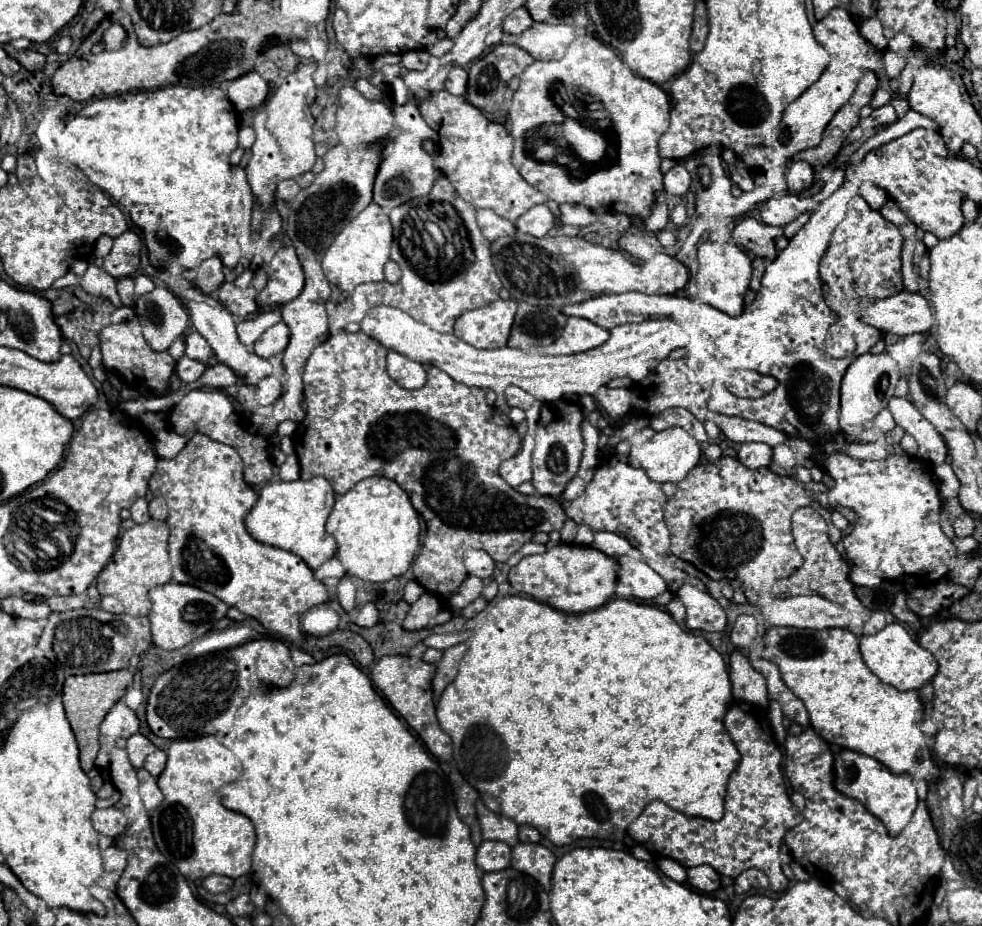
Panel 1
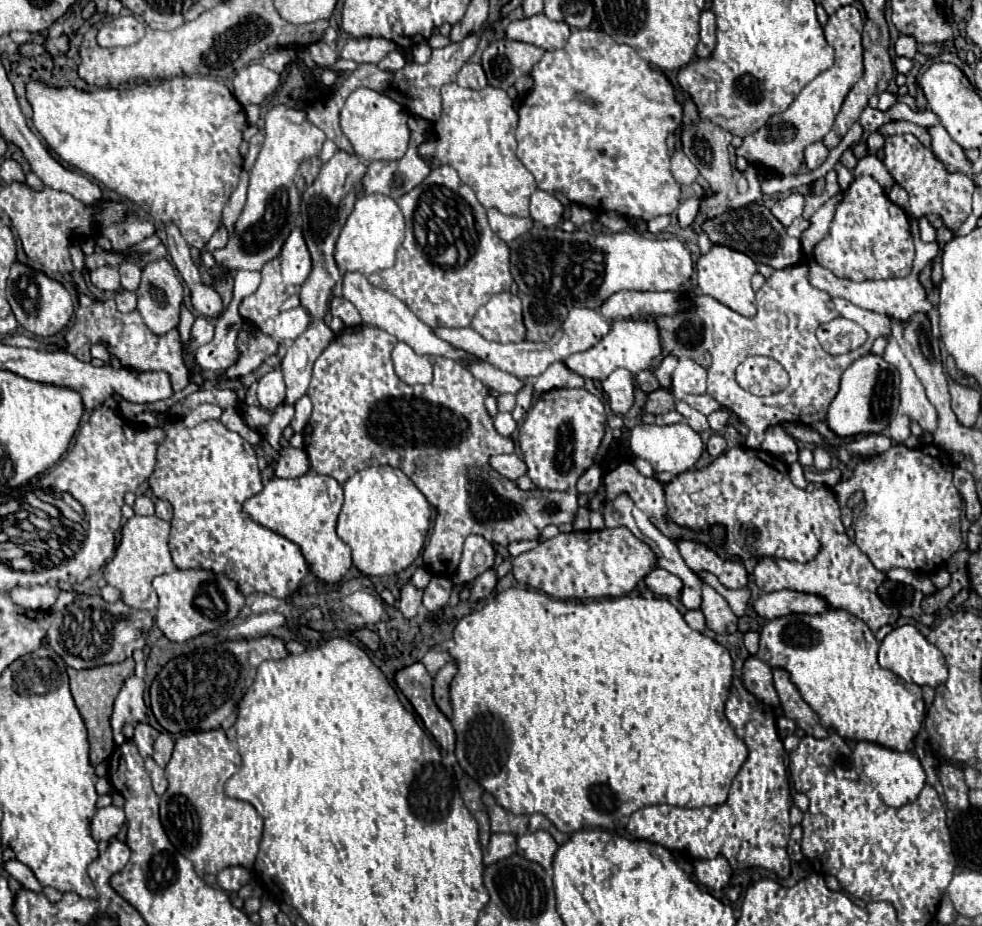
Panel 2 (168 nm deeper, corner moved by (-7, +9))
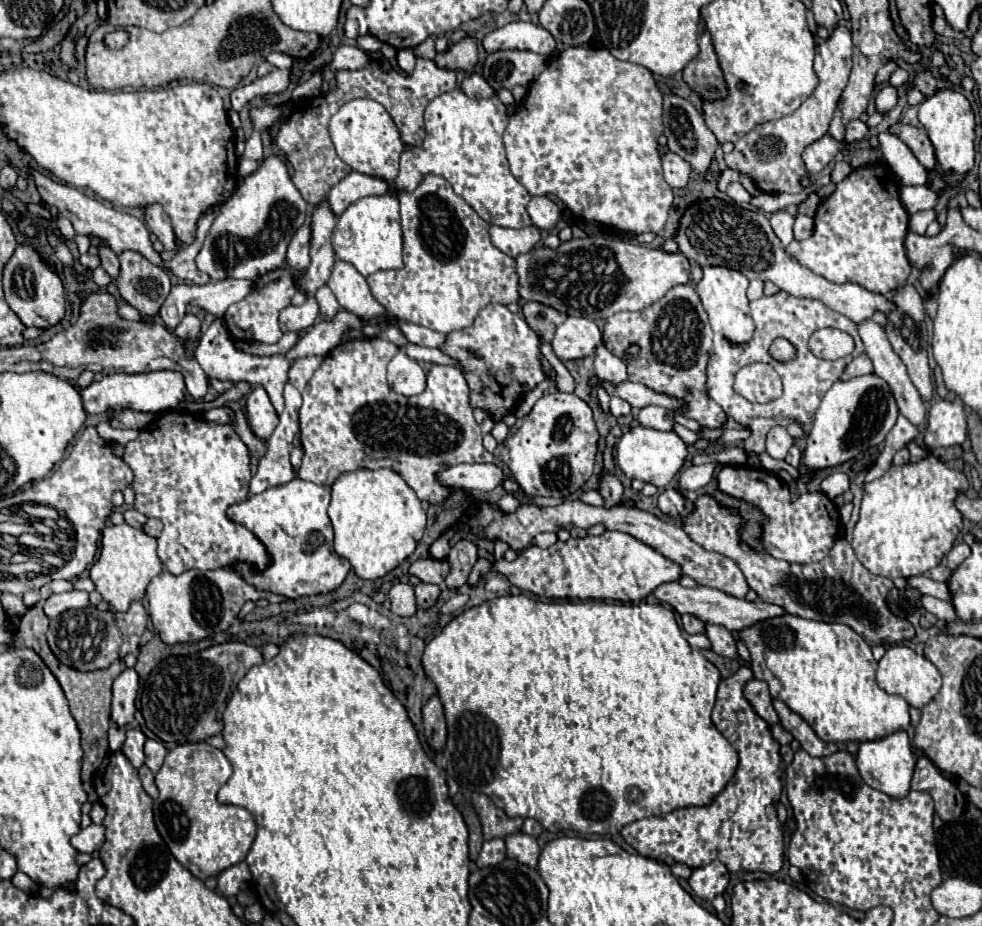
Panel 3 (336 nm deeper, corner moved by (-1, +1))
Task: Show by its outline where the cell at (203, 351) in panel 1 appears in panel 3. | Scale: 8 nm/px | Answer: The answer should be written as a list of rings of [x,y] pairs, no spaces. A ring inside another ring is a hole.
[[[185,315],[183,317],[183,321],[177,325],[177,329],[175,329],[175,335],[179,337],[179,339],[183,339],[183,341],[187,341],[187,339],[191,339],[191,341],[197,341],[199,339],[199,333],[201,333],[201,323],[199,323],[199,319],[195,317],[195,315]]]

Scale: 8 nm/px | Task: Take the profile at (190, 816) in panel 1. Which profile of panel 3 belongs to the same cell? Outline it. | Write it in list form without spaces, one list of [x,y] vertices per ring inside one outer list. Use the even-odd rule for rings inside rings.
[[[205,741],[177,745],[173,751],[167,753],[161,771],[155,775],[155,783],[157,783],[157,789],[159,789],[159,797],[153,803],[157,831],[163,837],[163,841],[167,843],[173,857],[185,869],[189,869],[189,873],[193,877],[197,877],[201,881],[205,881],[209,877],[215,877],[223,869],[245,861],[245,857],[247,857],[247,853],[249,853],[249,849],[251,849],[251,845],[255,841],[257,827],[255,827],[253,815],[243,807],[221,805],[217,801],[217,789],[229,777],[231,777],[231,763],[227,761],[227,757],[223,755],[221,749],[211,747]]]

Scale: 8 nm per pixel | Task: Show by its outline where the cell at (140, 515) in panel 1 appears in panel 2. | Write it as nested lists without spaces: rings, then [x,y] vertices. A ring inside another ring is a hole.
[[[145,495],[137,497],[137,501],[135,501],[133,509],[135,509],[135,513],[137,513],[137,515],[155,515],[155,509],[153,509],[153,501],[151,501],[149,497],[145,497]]]

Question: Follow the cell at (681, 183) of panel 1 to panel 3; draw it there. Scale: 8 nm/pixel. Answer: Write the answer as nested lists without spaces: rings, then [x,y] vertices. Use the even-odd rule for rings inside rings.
[[[665,153],[663,155],[663,175],[665,175],[665,181],[675,187],[675,189],[681,189],[687,185],[689,181],[689,175],[691,175],[691,165],[681,159],[679,155],[675,153]]]

